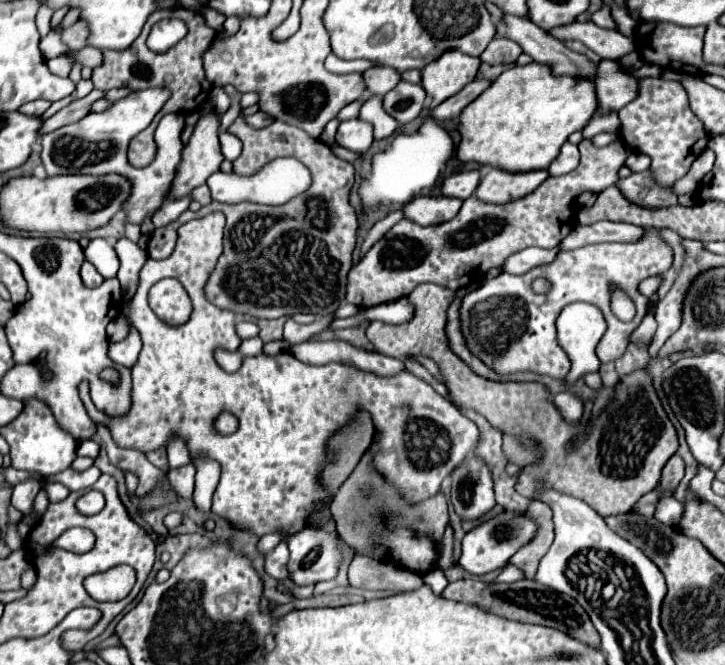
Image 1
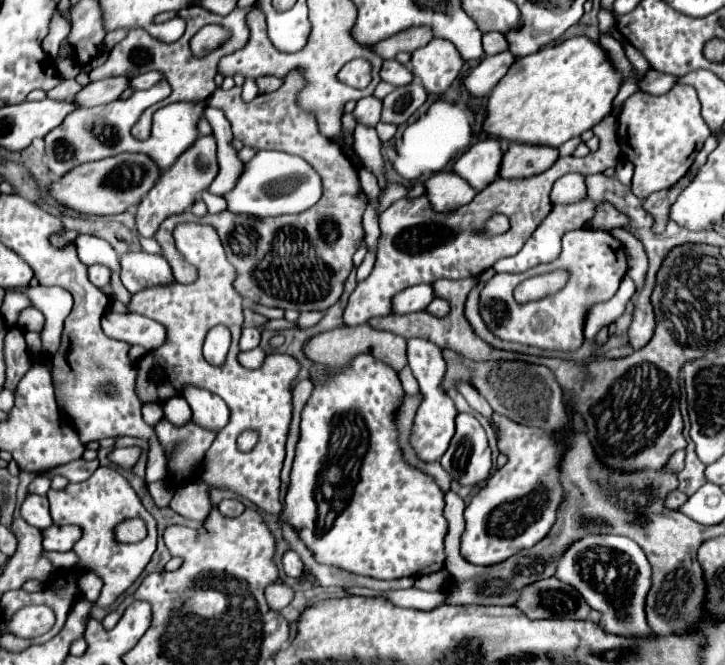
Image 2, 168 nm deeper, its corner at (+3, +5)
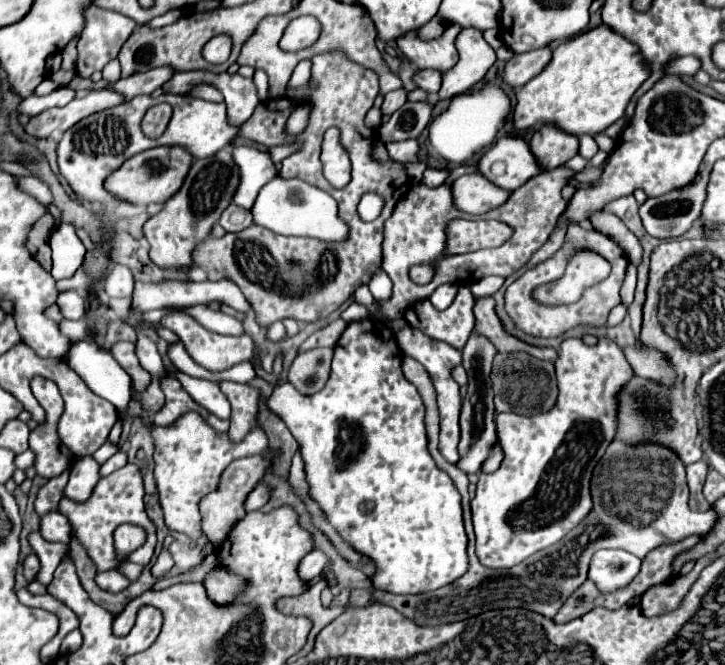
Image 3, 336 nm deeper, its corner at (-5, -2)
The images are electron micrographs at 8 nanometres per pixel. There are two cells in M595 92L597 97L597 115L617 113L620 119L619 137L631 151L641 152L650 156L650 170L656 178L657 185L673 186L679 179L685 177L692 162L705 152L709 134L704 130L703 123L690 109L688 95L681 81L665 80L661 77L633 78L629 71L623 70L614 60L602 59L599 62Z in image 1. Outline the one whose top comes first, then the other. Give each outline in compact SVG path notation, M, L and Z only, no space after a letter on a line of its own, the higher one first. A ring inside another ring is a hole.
M602 59L599 62L599 74L593 84L597 97L596 114L618 113L635 100L639 91L638 81L616 61Z
M661 77L640 78L638 87L638 97L617 113L621 123L619 137L631 151L650 156L649 169L657 185L673 186L679 178L685 177L700 154L708 152L709 134L701 120L692 113L681 81Z

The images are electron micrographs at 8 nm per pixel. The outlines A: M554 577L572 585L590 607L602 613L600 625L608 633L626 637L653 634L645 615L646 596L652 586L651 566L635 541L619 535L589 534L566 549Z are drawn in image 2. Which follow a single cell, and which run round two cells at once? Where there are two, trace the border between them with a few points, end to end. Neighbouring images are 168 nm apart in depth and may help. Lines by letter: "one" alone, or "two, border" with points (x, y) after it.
A: one

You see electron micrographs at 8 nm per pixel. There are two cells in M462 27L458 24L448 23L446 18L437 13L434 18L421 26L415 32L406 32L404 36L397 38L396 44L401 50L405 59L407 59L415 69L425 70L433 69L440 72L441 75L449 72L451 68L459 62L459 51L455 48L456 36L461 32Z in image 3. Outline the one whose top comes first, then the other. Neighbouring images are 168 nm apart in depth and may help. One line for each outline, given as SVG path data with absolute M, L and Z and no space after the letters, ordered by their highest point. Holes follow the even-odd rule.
M437 13L430 22L416 30L415 35L417 35L418 39L423 41L431 41L436 40L441 35L444 35L444 32L447 29L448 21L444 16Z
M448 23L444 35L431 41L418 39L414 31L406 32L397 38L396 44L415 69L433 69L443 75L459 62L459 51L454 43L461 30L458 24Z

